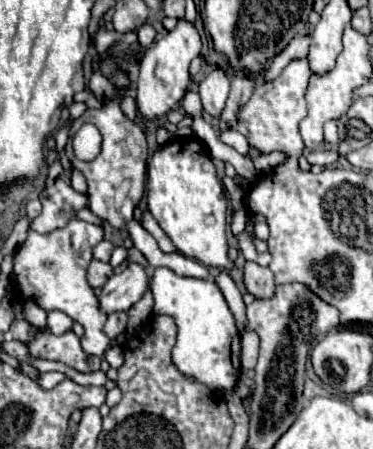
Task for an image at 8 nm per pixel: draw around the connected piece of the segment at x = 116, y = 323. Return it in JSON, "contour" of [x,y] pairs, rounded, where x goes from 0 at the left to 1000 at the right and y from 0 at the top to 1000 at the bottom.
{"contour":[[[308,695],[308,699],[292,699],[287,717],[282,717],[282,744],[308,757],[319,744],[335,739],[335,726],[340,726],[340,695]]]}

